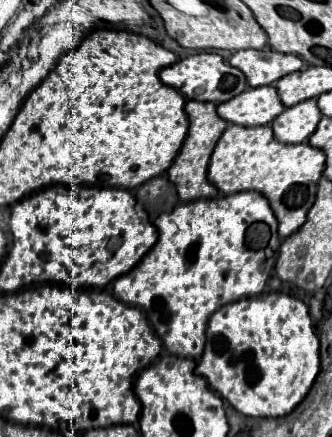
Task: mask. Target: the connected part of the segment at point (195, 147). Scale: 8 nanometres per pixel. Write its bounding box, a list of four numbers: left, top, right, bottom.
[168,100,228,202]

